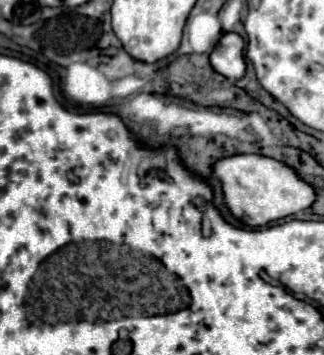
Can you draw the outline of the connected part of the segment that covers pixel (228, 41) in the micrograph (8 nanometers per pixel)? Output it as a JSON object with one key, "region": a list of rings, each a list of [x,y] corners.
{"region":[[[224,33],[224,37],[216,43],[214,51],[210,53],[210,65],[214,67],[214,71],[218,71],[230,81],[244,77],[246,63],[242,37],[238,33]]]}

